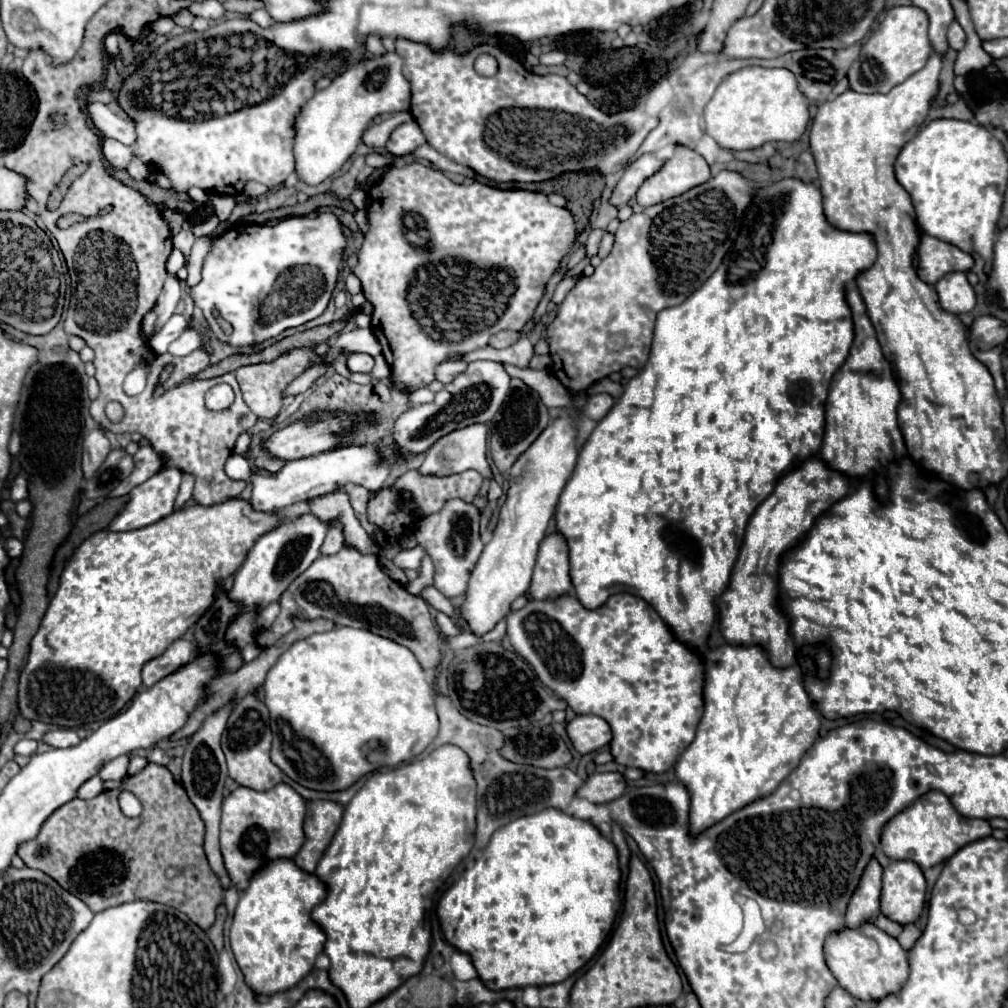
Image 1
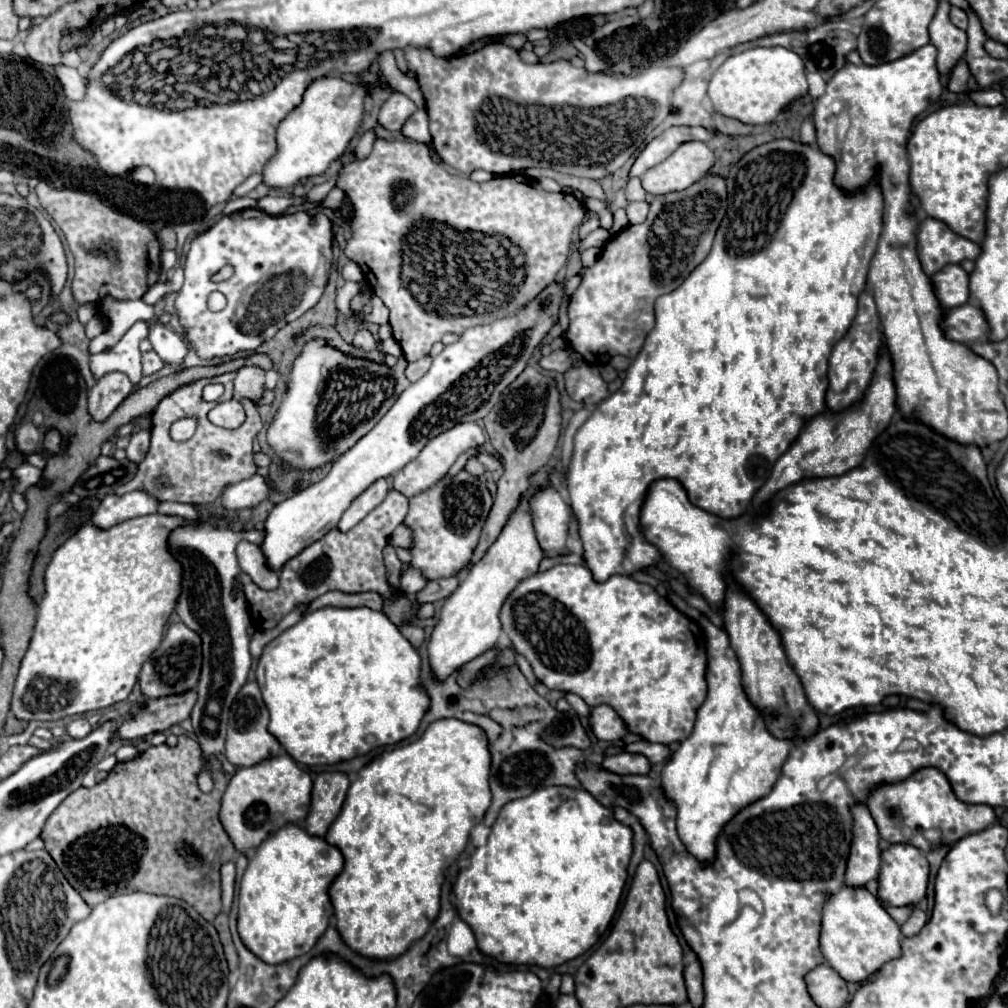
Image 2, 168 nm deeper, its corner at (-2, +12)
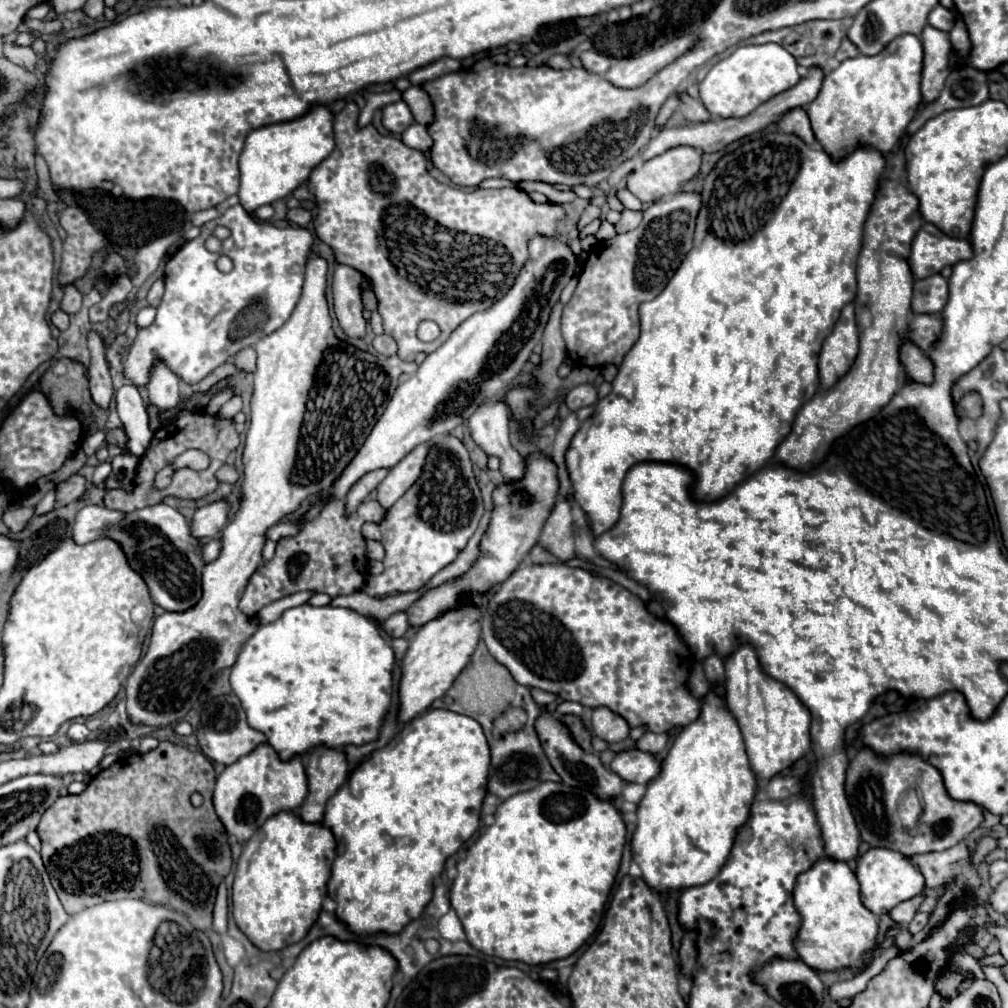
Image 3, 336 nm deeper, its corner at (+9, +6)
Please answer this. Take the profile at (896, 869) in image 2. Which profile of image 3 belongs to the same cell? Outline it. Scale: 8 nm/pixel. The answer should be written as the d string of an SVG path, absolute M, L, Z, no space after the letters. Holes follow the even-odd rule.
M870 848L856 860L856 878L860 882L862 904L876 916L888 914L896 904L910 900L912 896L924 890L924 876L912 862L900 852L892 852L888 848Z

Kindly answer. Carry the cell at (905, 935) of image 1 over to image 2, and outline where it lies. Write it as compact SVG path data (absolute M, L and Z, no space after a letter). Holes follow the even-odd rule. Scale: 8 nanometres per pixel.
M915 908L915 910L911 912L911 916L909 916L909 920L901 926L903 936L915 936L915 934L925 926L925 922L927 922L927 914L925 914L923 910Z

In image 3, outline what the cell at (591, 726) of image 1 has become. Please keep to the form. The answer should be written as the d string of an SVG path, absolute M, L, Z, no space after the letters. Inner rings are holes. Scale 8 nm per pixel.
M600 706L600 708L594 708L594 712L592 712L592 730L598 738L606 740L608 744L614 744L614 742L620 742L628 736L630 726L616 712Z

